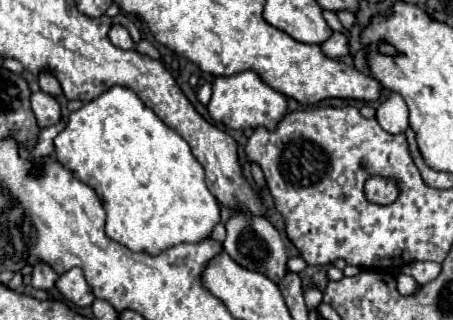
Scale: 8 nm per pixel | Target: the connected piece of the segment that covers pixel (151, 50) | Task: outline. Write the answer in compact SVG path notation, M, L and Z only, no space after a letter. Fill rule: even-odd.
M142 39L139 43L137 43L135 45L135 49L139 53L144 54L152 59L159 60L161 58L159 51L146 39Z

